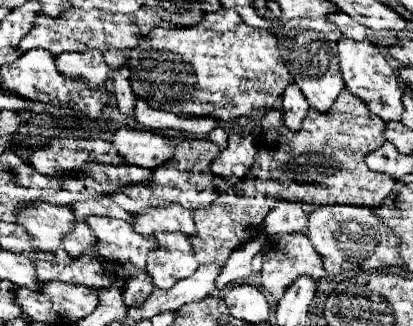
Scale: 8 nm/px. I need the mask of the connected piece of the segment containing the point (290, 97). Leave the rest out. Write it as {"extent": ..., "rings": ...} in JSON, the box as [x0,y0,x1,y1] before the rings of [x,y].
{"extent":[282,83,308,129],"rings":[[[290,83],[282,93],[282,109],[284,109],[284,121],[290,129],[300,129],[300,123],[308,111],[308,101],[304,99],[302,91],[296,87],[296,83]]]}

